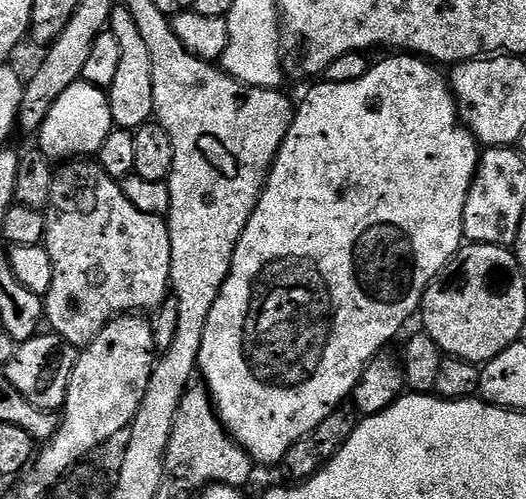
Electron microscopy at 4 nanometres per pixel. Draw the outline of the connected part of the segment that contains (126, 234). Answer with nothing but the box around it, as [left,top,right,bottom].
[42,161,172,349]

